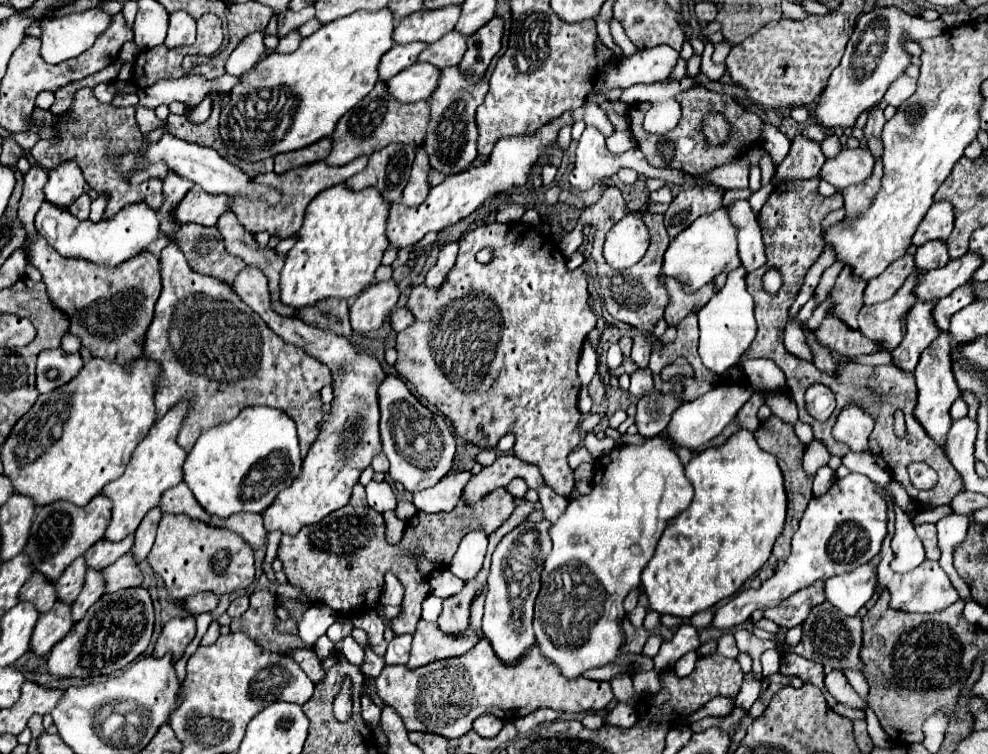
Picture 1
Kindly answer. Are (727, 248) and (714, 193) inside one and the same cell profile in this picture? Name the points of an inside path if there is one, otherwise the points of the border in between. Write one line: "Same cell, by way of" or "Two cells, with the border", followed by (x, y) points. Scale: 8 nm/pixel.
Two cells, with the border (670, 239), (676, 238), (703, 214), (716, 212), (724, 205)

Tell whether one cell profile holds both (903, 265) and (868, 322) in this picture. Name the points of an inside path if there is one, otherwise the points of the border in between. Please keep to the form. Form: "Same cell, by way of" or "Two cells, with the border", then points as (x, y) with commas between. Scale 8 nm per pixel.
Two cells, with the border (864, 305), (872, 306), (892, 298), (913, 275), (914, 271)

